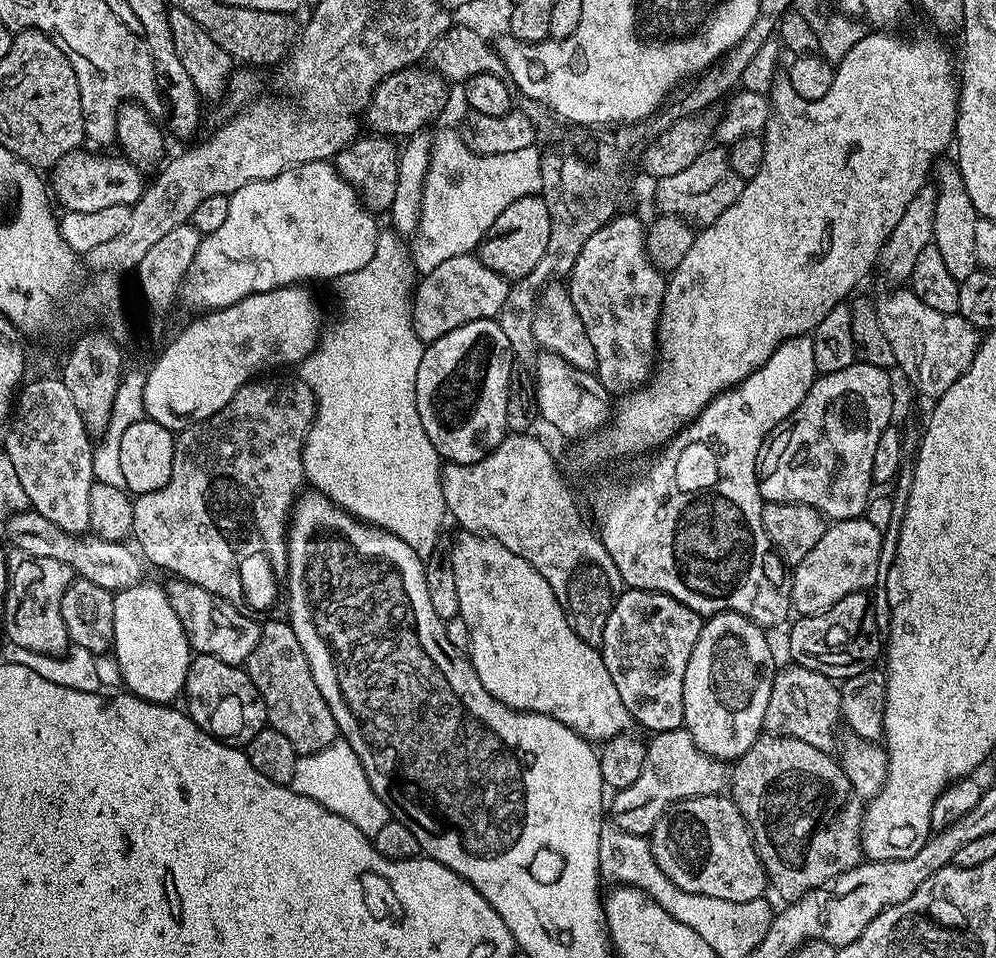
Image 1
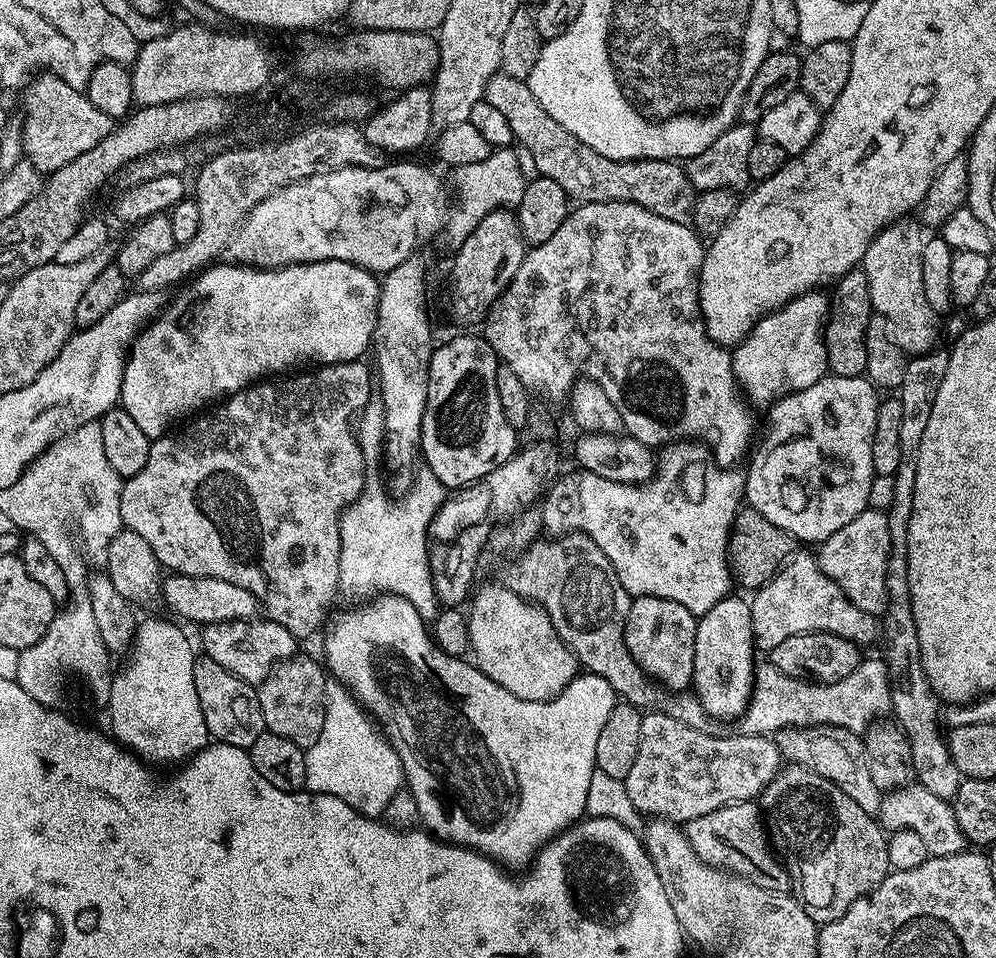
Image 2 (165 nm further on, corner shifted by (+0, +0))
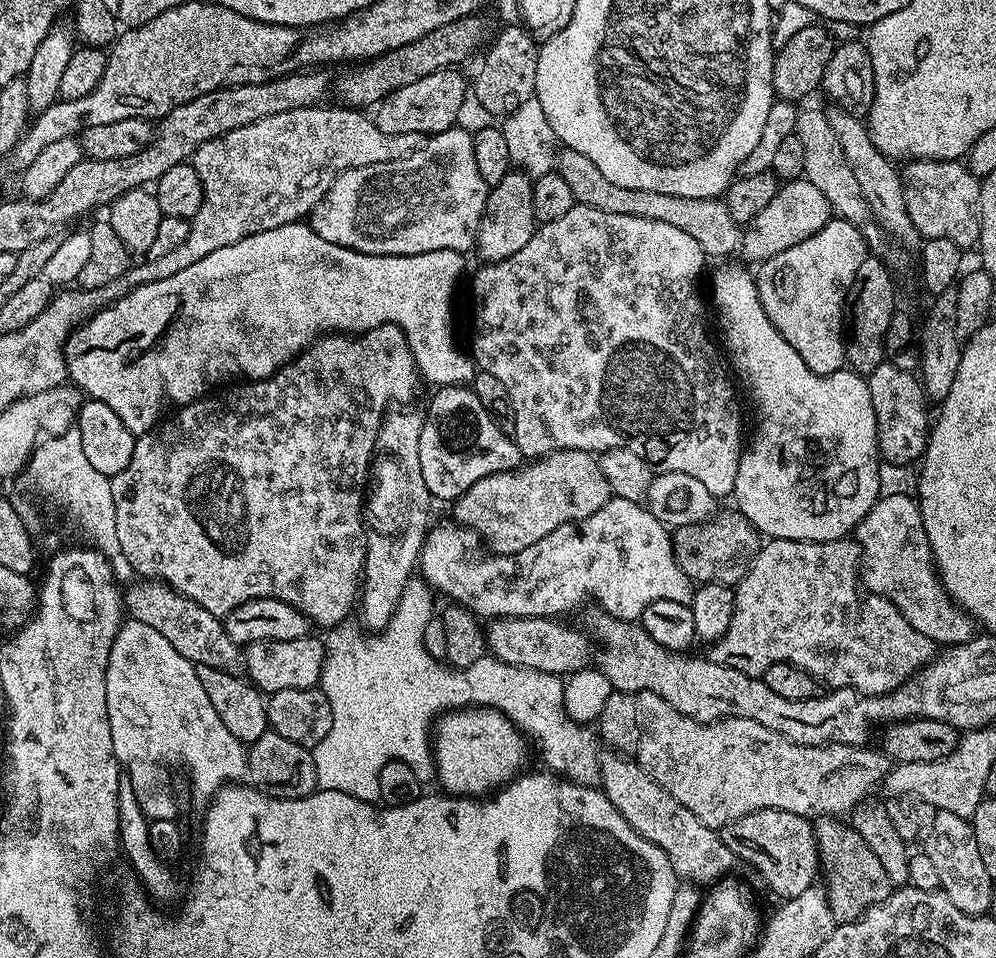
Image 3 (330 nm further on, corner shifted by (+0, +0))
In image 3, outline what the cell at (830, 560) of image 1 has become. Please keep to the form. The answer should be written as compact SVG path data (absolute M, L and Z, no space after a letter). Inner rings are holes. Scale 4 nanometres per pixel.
M900 492L893 496L881 495L870 514L866 514L866 518L862 518L862 522L856 527L854 539L860 545L860 579L871 592L894 602L894 606L898 606L906 622L910 622L910 626L914 626L918 634L926 634L926 638L930 638L936 646L965 644L972 639L974 621L941 585L936 563L932 561L930 538L926 534L926 526L922 526L920 505L913 497L911 500Z

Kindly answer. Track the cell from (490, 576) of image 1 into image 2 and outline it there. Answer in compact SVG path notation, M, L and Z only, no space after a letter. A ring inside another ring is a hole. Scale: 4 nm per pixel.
M485 583L485 588L477 587L471 597L472 609L467 609L470 652L475 663L498 686L510 690L523 700L552 700L566 685L578 675L578 661L576 655L568 648L566 642L554 630L550 618L539 604L524 600L514 589L503 583Z

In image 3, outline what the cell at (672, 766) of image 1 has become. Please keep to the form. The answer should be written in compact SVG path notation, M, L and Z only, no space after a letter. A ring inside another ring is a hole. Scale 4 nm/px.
M638 692L635 693L635 697L636 705L638 706L638 718L640 719L640 745L634 754L635 759L647 770L650 778L657 780L669 794L674 798L678 798L678 802L682 802L682 806L686 806L686 810L693 812L707 828L719 830L724 825L734 822L746 814L754 814L758 810L786 810L790 814L798 814L799 816L809 818L819 818L822 816L840 818L845 814L851 813L867 797L864 795L875 784L877 787L890 771L889 757L885 756L883 751L876 749L875 752L872 746L857 746L854 744L796 744L792 740L787 740L782 734L778 734L774 730L770 730L750 718L726 718L725 720L712 720L708 724L703 724L694 718L686 718L686 714L674 710L674 706L670 706L670 702L666 702L666 698L662 698L653 692Z

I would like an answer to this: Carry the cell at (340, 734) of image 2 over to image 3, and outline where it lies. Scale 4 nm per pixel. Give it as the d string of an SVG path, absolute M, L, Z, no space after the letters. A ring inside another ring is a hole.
M413 578L404 587L402 598L385 628L379 629L367 640L360 636L361 629L355 623L345 622L329 631L324 646L324 665L318 685L330 702L330 734L322 738L311 749L316 767L316 782L320 788L338 790L350 794L367 804L376 804L380 799L378 774L382 766L391 760L401 760L414 770L414 778L428 782L436 776L436 757L434 755L434 721L441 714L461 708L494 708L511 720L529 741L536 740L540 756L555 775L565 780L573 780L587 788L600 783L600 754L598 736L591 727L580 724L568 717L564 709L565 681L559 676L519 668L496 659L491 654L478 658L473 665L455 668L427 653L423 645L423 630L434 617L432 610L434 593L423 579Z

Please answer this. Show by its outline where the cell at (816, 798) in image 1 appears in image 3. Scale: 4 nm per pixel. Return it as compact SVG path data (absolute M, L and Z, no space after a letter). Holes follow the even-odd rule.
M834 816L819 817L815 821L814 831L816 849L820 852L820 864L823 865L822 872L828 875L826 889L830 912L836 924L854 922L870 906L881 904L894 890L894 886L890 878L886 878L886 869L870 851L870 846L866 846L855 828L843 819Z

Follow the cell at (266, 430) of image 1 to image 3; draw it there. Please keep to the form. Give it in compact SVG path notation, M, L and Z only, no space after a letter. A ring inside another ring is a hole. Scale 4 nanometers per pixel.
M383 324L359 334L325 334L265 380L240 382L232 386L237 388L232 388L221 396L209 394L193 404L183 405L177 411L180 412L177 416L169 415L163 422L157 423L155 428L139 437L134 446L134 455L130 457L130 466L126 466L122 474L111 477L118 546L122 546L126 562L130 562L137 577L161 581L186 599L198 602L202 610L210 610L210 614L221 618L254 598L278 598L302 610L302 614L306 614L313 625L321 624L324 630L331 630L345 623L349 619L348 611L351 608L353 611L362 587L364 547L368 545L362 509L366 499L366 485L370 480L372 453L376 451L378 430L389 407L387 404L391 400L401 400L404 403L401 405L411 405L408 403L415 398L419 384L422 384L422 377L416 371L416 359L410 350L406 334L396 324Z

